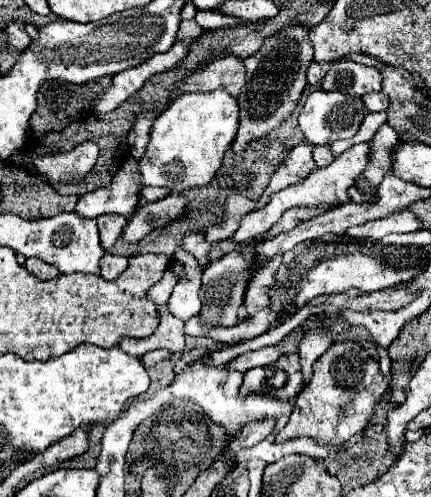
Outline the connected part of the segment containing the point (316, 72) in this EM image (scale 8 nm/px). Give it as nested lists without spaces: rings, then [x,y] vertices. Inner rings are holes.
[[[312,61],[310,67],[308,67],[308,85],[320,83],[324,79],[324,75],[326,75],[328,69],[330,69],[328,63],[316,63],[316,61]]]

